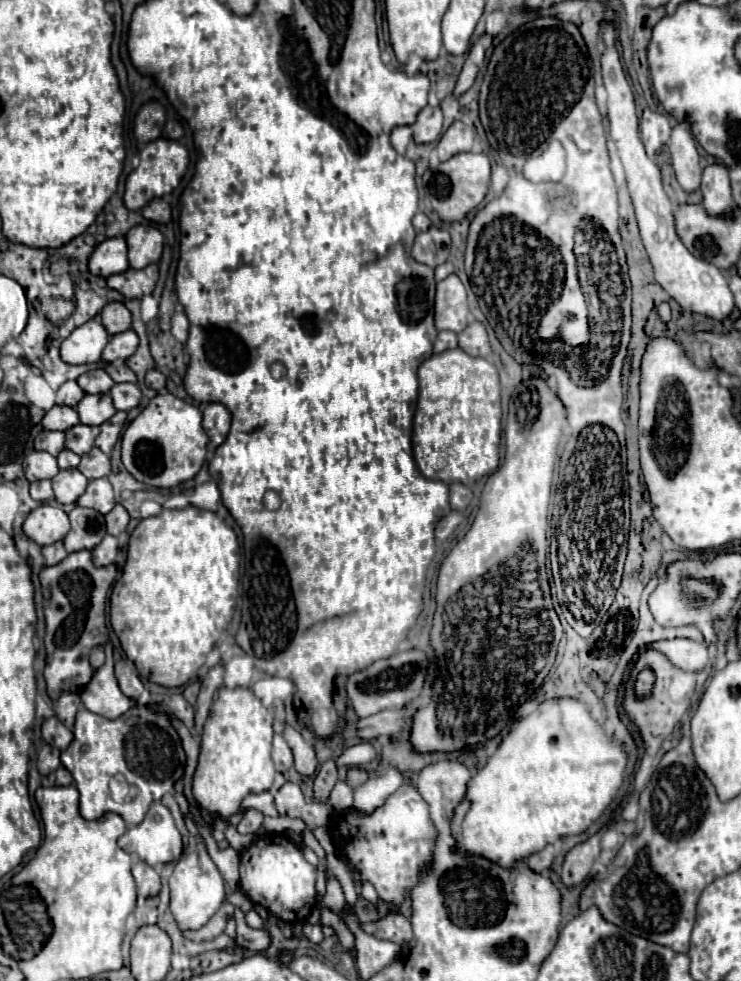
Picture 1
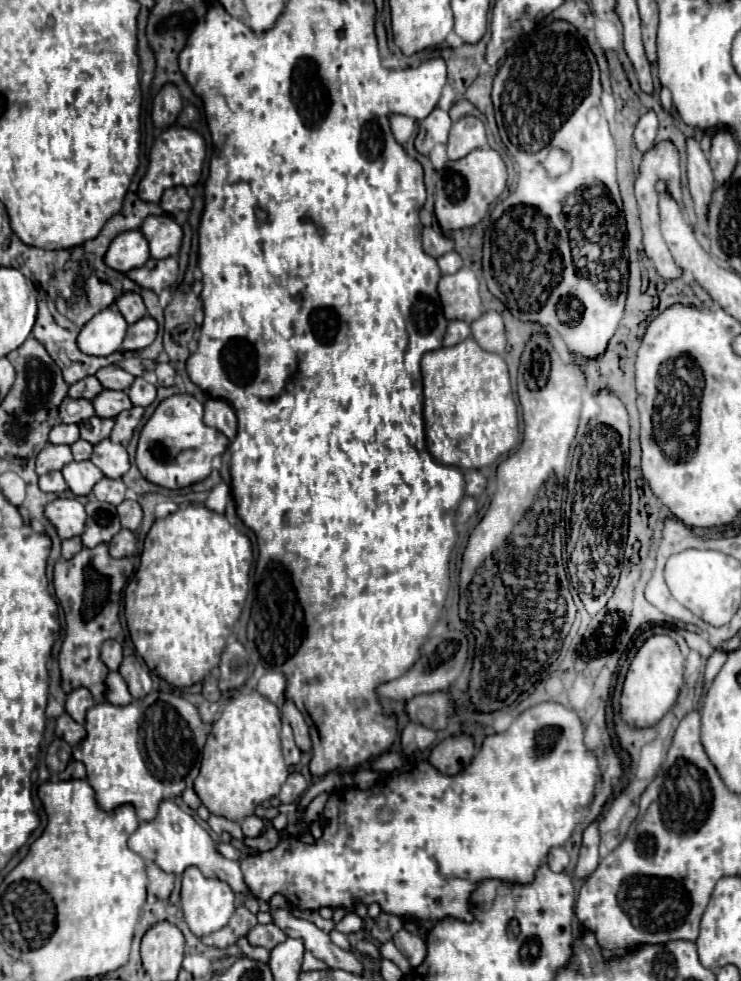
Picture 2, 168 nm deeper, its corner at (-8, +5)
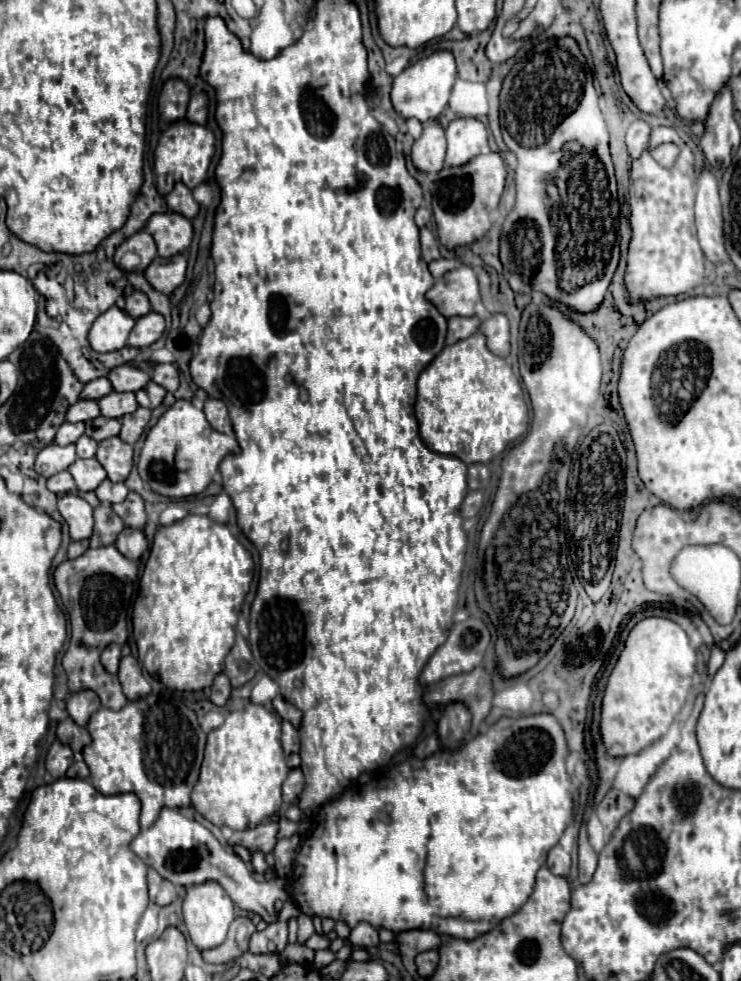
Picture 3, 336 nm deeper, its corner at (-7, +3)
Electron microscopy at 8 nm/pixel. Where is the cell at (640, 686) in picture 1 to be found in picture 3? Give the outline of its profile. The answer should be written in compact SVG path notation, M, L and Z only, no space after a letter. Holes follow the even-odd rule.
M649 616L637 622L633 630L629 632L625 640L625 648L621 650L619 660L607 680L603 702L601 702L599 730L601 730L601 740L603 740L607 756L615 758L615 756L637 754L649 744L653 744L655 740L659 740L669 730L679 710L683 708L689 688L691 688L695 668L697 668L697 652L691 648L689 636L675 620L661 618L661 616Z

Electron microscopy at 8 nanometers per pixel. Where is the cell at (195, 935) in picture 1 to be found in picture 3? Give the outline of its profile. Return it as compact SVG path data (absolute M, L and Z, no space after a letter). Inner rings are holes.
M245 916L235 918L229 928L227 940L217 948L205 950L203 960L211 962L211 964L225 964L225 962L237 960L241 954L247 952L249 938L253 932L255 932L255 924L249 918L245 918Z

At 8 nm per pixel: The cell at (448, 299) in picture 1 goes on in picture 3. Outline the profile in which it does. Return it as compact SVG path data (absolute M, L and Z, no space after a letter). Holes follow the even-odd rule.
M461 264L459 268L447 272L435 286L427 292L427 300L445 316L473 316L475 304L481 300L479 282L475 272Z

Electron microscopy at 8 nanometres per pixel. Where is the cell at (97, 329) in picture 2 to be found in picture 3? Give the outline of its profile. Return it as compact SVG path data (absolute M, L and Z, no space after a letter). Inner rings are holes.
M111 306L95 320L89 332L89 344L97 352L121 350L123 346L127 346L127 338L133 326L135 326L135 318L131 318L125 310Z

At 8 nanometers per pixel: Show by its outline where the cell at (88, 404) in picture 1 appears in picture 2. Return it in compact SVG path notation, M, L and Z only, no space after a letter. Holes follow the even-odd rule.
M102 390L94 400L92 406L96 410L96 416L100 418L116 418L120 412L130 410L132 402L126 392L116 392L116 390Z

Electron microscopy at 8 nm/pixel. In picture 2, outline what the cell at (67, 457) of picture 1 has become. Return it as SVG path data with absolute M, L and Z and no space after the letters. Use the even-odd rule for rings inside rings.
M78 440L72 444L74 460L90 460L90 454L92 454L92 444L88 444L86 440Z

